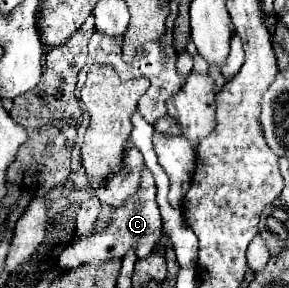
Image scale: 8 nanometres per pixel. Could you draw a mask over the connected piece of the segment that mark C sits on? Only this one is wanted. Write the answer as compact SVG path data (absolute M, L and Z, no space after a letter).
M148 170L142 172L142 184L136 194L132 194L120 208L112 210L112 222L102 232L96 232L90 238L78 238L68 248L64 248L58 264L62 268L78 268L82 264L102 264L108 260L122 260L128 250L136 250L138 258L146 258L158 248L166 246L166 238L162 234L162 220L156 206L156 184Z

